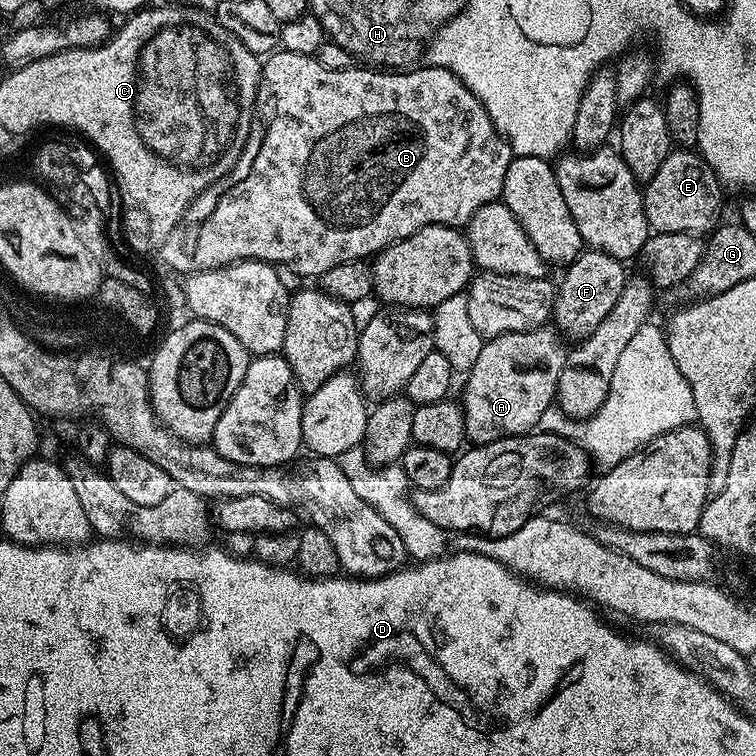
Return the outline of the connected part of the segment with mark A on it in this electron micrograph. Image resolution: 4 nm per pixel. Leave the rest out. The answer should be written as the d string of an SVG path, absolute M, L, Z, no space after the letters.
M552 326L485 339L478 362L466 373L462 399L465 434L473 445L519 438L539 425L542 414L553 407L558 378L568 361L564 343L565 337Z

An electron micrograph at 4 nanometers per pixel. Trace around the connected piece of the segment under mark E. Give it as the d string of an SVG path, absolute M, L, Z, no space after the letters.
M680 146L669 152L666 162L658 166L658 174L646 181L642 191L644 213L653 233L708 234L721 223L720 211L724 208L725 189L699 151Z

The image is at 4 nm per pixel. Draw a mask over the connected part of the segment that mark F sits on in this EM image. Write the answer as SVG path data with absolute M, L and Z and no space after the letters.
M595 250L581 251L580 256L573 264L563 269L564 277L556 288L556 298L552 306L551 319L555 327L565 337L579 342L591 334L598 324L614 310L614 302L622 298L622 290L628 283L629 273L624 273L625 261L610 258L610 254Z

